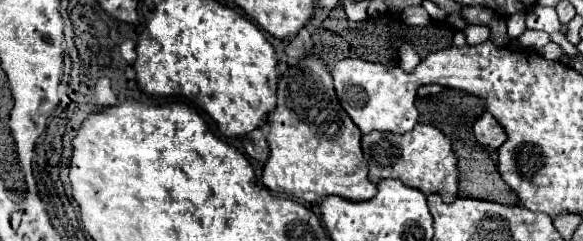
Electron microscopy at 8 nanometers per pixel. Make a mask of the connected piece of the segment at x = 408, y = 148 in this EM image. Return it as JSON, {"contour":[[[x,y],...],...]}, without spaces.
{"contour":[[[415,124],[411,132],[393,134],[393,132],[371,132],[361,140],[363,154],[369,162],[369,180],[379,184],[387,178],[397,178],[405,186],[421,190],[425,196],[439,194],[447,204],[457,198],[459,174],[457,158],[451,148],[451,140],[437,128],[427,124]]]}

